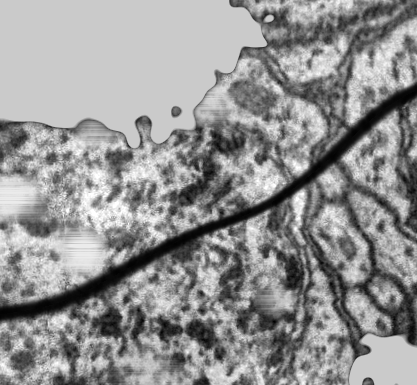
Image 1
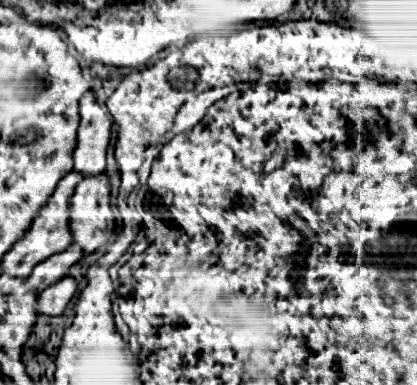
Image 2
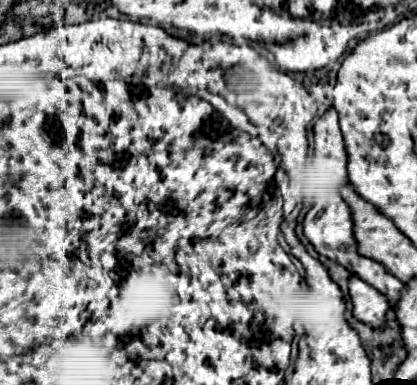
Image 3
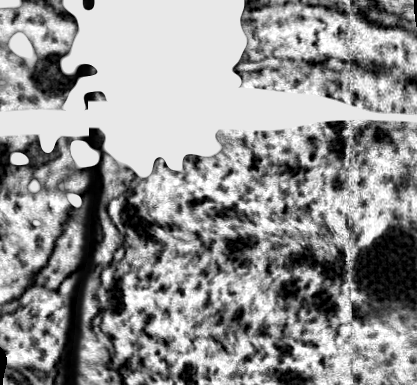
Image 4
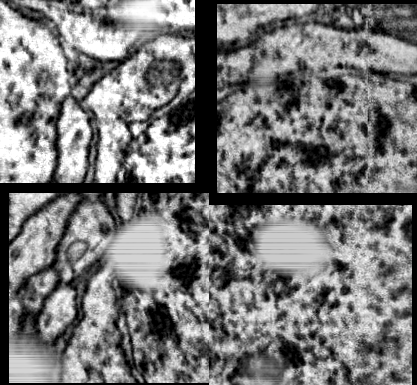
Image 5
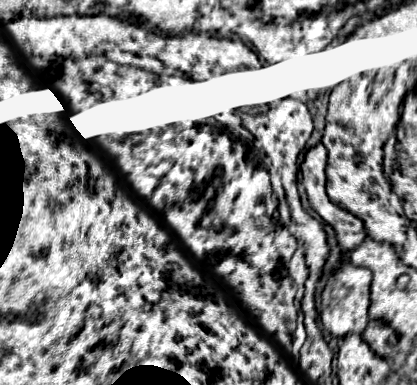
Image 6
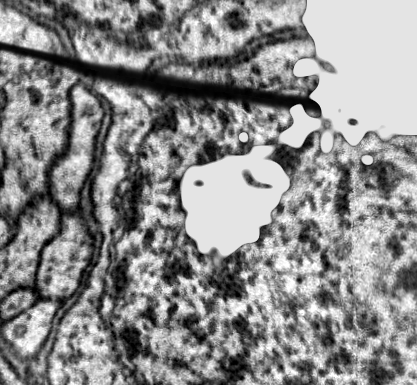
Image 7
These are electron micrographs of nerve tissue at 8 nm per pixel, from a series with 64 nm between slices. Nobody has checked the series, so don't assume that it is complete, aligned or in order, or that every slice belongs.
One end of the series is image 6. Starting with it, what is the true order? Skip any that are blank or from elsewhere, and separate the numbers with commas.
6, 7, 1, 5, 3, 2, 4

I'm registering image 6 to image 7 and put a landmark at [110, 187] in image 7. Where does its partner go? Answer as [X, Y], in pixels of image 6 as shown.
[301, 231]

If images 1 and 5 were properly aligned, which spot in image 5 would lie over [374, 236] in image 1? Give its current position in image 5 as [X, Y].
[47, 241]

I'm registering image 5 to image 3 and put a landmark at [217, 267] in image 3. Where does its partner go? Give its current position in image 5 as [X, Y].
[200, 264]

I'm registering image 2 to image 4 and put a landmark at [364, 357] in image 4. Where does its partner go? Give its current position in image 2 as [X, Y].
[370, 343]

